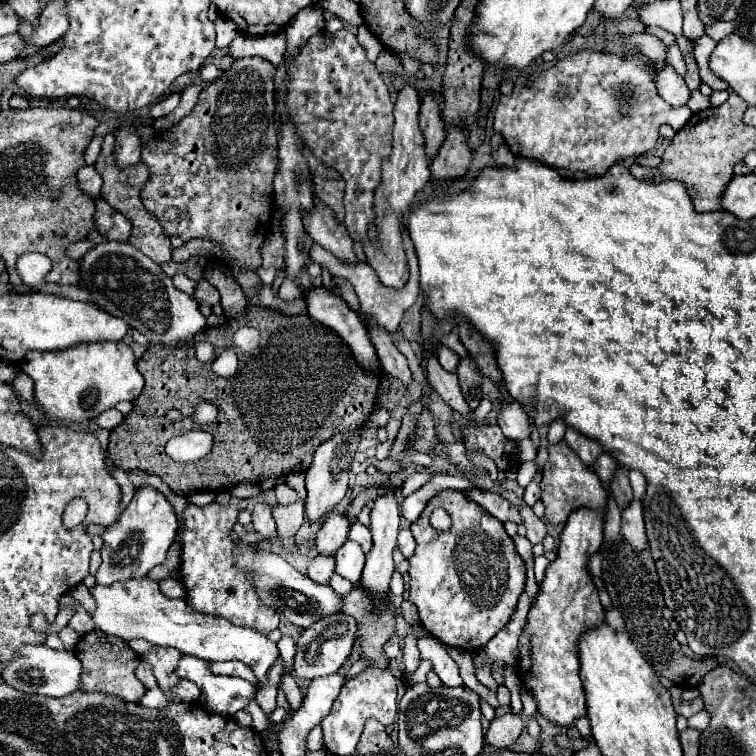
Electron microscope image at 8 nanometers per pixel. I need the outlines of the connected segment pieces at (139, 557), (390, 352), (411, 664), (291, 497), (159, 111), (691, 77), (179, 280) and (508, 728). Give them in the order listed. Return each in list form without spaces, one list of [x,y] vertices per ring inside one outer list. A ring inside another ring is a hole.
[[[139,487],[129,507],[113,525],[107,527],[103,535],[103,563],[95,575],[97,583],[111,585],[115,581],[127,581],[131,577],[145,577],[155,565],[163,563],[165,553],[173,545],[177,531],[179,519],[167,497],[153,487]]]
[[[371,321],[369,335],[371,335],[371,341],[373,341],[375,349],[377,349],[377,355],[379,355],[379,361],[381,361],[381,365],[383,365],[385,373],[393,375],[393,377],[399,379],[405,387],[409,387],[411,381],[413,381],[413,377],[411,377],[411,371],[409,371],[409,367],[407,367],[407,359],[395,349],[393,341],[391,341],[385,333],[387,333],[385,329],[381,329],[379,325],[375,325],[375,323]]]
[[[411,631],[405,637],[405,645],[403,645],[403,663],[405,663],[405,675],[409,675],[409,671],[417,671],[421,657],[419,657],[419,649],[417,649],[417,639],[411,635]]]
[[[279,483],[279,485],[275,487],[275,493],[277,493],[277,503],[279,503],[279,505],[289,505],[289,503],[293,503],[293,501],[297,499],[295,491],[293,491],[287,483]]]
[[[171,93],[167,99],[157,102],[150,108],[150,116],[166,116],[181,103],[181,93]]]
[[[691,43],[691,45],[689,45],[689,49],[683,53],[683,59],[685,59],[685,65],[687,65],[685,83],[687,83],[687,87],[689,87],[691,91],[699,89],[699,85],[701,85],[701,79],[699,79],[699,67],[697,67],[695,57],[693,57],[693,49],[695,49],[695,45]]]
[[[177,273],[177,275],[173,275],[171,279],[173,279],[173,285],[175,285],[177,289],[185,291],[187,295],[193,295],[193,291],[195,291],[195,281],[191,281],[187,275],[183,275],[183,273]]]
[[[507,713],[503,717],[495,717],[489,725],[485,741],[497,749],[505,749],[517,741],[521,735],[521,719],[519,715]]]

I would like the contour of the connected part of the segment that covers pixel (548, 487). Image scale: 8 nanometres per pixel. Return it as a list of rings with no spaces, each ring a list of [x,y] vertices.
[[[567,443],[549,445],[549,461],[543,467],[543,479],[541,479],[541,501],[545,505],[545,517],[551,523],[565,523],[571,511],[577,511],[579,507],[591,507],[595,511],[607,511],[607,489],[591,471],[589,467],[583,467],[581,459],[567,447]]]

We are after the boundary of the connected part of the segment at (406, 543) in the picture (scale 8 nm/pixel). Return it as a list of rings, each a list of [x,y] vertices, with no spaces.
[[[401,529],[399,531],[399,549],[401,549],[401,553],[407,559],[413,555],[413,551],[415,551],[415,539],[413,539],[411,529]]]

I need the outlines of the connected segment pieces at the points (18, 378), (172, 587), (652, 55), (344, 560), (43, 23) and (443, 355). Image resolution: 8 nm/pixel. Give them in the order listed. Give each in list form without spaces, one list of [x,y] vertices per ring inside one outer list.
[[[17,371],[17,375],[13,377],[11,385],[13,385],[13,389],[15,389],[25,401],[33,401],[33,381],[31,381],[31,377],[29,377],[27,373]]]
[[[163,579],[159,582],[161,591],[169,598],[187,599],[187,589],[183,587],[183,583],[179,579]]]
[[[633,33],[623,37],[629,45],[635,45],[649,61],[653,61],[657,67],[665,67],[667,63],[667,45],[659,41],[655,35],[649,33]]]
[[[347,541],[337,553],[335,553],[335,573],[349,579],[351,583],[359,581],[359,575],[365,567],[365,553],[355,541]]]
[[[49,3],[41,15],[39,15],[39,25],[33,29],[33,35],[27,39],[27,43],[31,47],[37,49],[45,49],[51,43],[55,43],[57,39],[63,37],[63,33],[67,31],[69,23],[67,17],[63,15],[63,7],[59,7],[59,3]]]
[[[441,345],[441,347],[437,349],[437,359],[439,359],[439,363],[441,363],[441,367],[443,367],[445,371],[449,371],[449,373],[455,373],[455,371],[457,371],[459,355],[457,355],[455,351],[447,349],[445,345]]]

